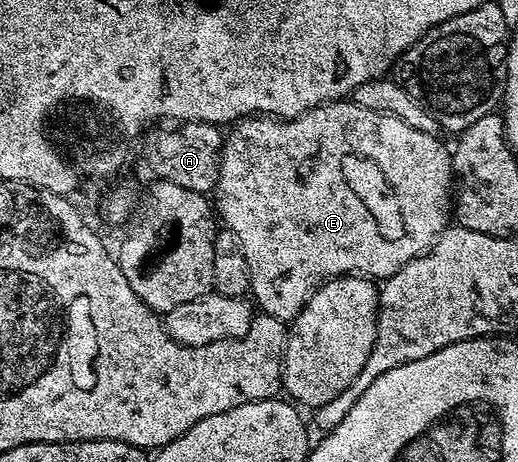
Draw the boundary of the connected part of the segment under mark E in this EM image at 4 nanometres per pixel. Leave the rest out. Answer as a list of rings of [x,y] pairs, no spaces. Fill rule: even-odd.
[[[350,98],[321,104],[300,114],[294,120],[280,120],[273,116],[261,115],[248,116],[245,120],[237,121],[225,133],[222,142],[222,157],[218,167],[218,181],[212,193],[212,203],[217,219],[224,225],[225,231],[231,232],[237,238],[238,245],[242,248],[250,275],[249,295],[253,303],[267,316],[283,322],[292,322],[298,317],[302,307],[310,301],[310,295],[335,276],[365,276],[375,282],[381,282],[396,274],[396,270],[400,270],[417,256],[426,255],[452,220],[452,152],[440,141],[438,136],[424,134],[424,130],[415,130],[408,126],[408,122],[400,122],[395,116],[380,114],[376,110],[364,110],[364,106],[356,106]]]

